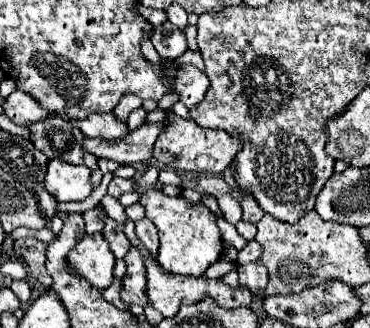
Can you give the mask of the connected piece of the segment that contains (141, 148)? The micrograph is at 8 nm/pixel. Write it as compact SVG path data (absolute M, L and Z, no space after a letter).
M165 122L159 124L143 124L141 128L133 130L125 138L119 140L105 140L105 138L89 138L83 140L83 150L93 154L95 158L109 158L117 160L119 164L137 164L151 158L155 138L165 128Z

